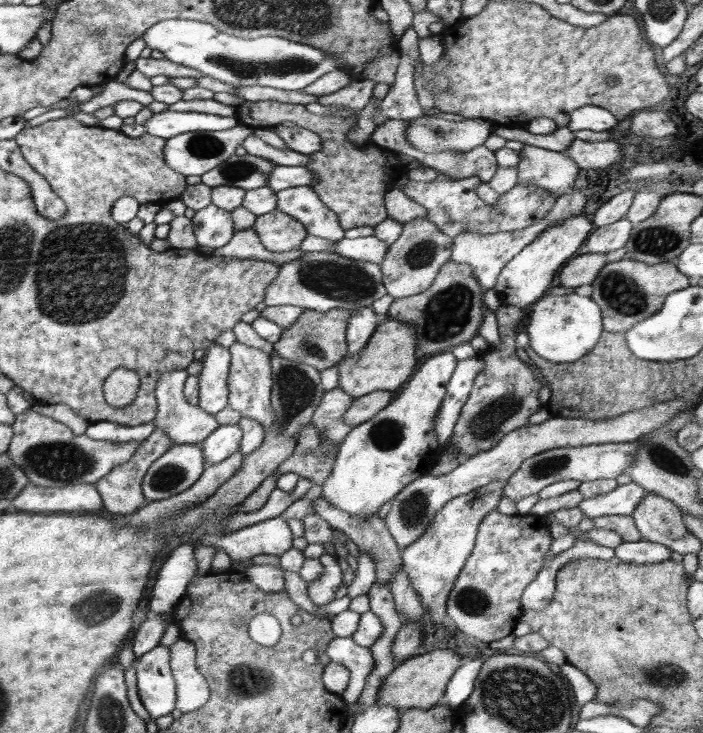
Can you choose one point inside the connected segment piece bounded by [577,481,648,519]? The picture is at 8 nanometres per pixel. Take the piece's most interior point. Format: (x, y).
(622, 500)

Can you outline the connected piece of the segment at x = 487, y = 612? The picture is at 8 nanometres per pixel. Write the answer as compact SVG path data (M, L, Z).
M495 510L480 521L473 551L457 576L447 600L447 615L454 620L459 632L464 632L472 641L482 644L501 640L512 633L522 617L521 598L524 589L536 578L544 563L544 555L550 551L553 538L550 536L549 525L544 517L532 513L506 516Z

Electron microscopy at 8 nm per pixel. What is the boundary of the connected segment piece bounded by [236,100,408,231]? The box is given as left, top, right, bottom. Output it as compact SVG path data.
M245 100L236 106L236 118L240 123L253 128L294 122L320 136L322 146L318 152L310 155L311 160L306 168L317 175L317 184L312 188L318 199L337 214L340 227L344 231L360 226L374 227L389 218L383 199L393 189L393 184L408 173L408 170L397 160L395 153L371 142L361 147L350 142L347 132L356 126L356 120L352 122L352 120L342 120L338 116L314 114L306 110L305 105L288 104L277 100L258 102Z

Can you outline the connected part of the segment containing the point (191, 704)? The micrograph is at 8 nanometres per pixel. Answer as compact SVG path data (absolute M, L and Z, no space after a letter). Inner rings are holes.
M179 639L169 649L169 656L169 666L176 685L175 708L182 713L190 713L205 706L211 690L195 664L195 646Z

